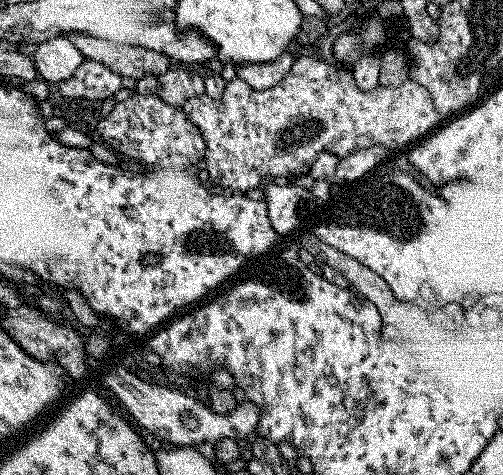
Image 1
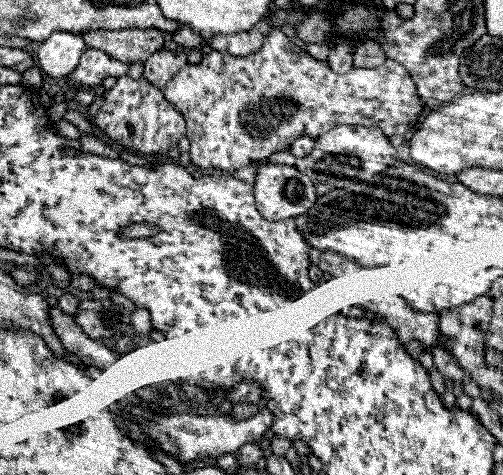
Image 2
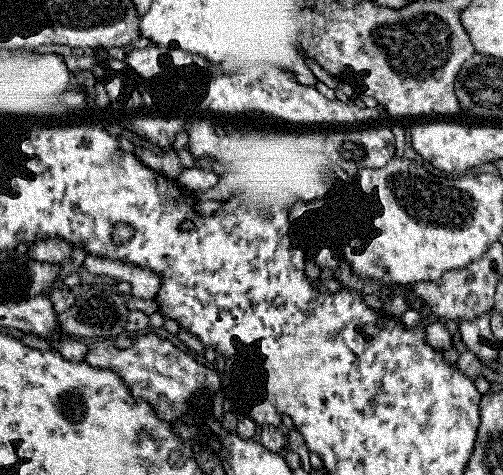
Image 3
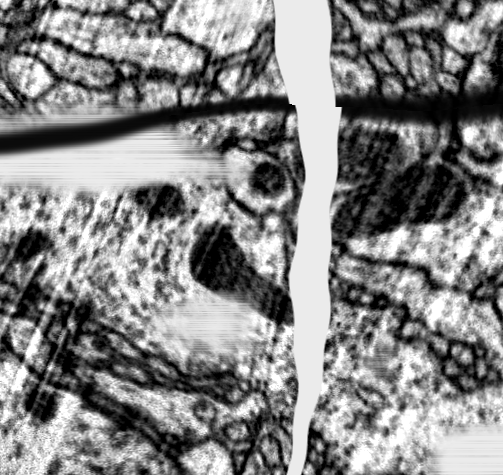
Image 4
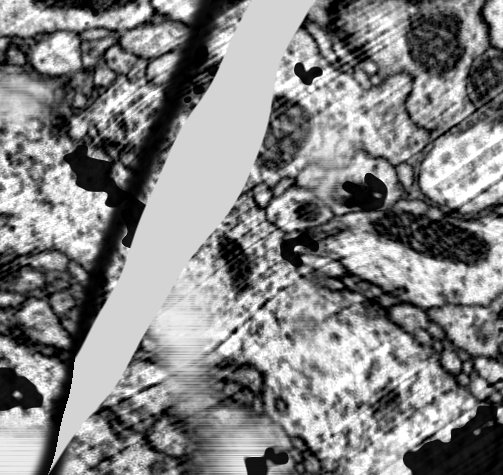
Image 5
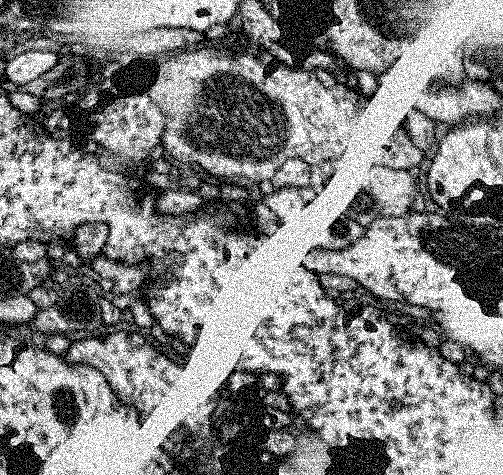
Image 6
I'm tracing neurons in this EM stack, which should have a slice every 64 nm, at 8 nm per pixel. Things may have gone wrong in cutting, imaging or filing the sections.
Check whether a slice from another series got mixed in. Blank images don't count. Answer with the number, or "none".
none

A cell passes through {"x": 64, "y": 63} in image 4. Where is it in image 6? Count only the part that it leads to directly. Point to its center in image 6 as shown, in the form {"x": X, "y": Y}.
{"x": 145, "y": 43}

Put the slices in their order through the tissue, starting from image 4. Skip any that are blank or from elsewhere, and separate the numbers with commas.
4, 1, 2, 5, 3, 6

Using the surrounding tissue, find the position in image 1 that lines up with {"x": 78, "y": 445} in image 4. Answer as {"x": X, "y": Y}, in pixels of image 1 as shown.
{"x": 81, "y": 428}

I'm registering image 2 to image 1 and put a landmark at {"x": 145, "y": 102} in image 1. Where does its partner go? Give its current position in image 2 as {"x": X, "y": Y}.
{"x": 135, "y": 84}

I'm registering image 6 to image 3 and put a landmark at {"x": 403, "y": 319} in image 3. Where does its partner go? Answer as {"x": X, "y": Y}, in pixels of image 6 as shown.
{"x": 424, "y": 336}

